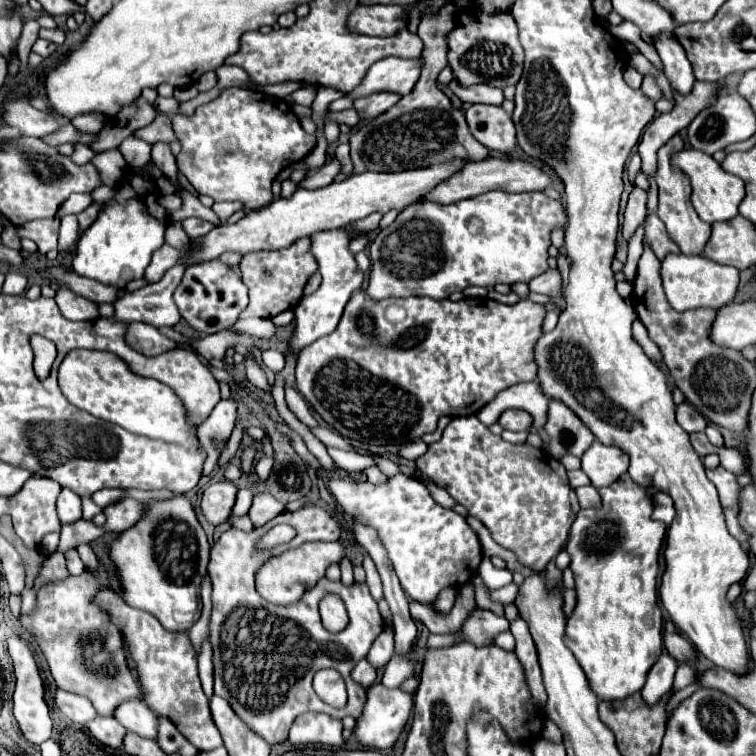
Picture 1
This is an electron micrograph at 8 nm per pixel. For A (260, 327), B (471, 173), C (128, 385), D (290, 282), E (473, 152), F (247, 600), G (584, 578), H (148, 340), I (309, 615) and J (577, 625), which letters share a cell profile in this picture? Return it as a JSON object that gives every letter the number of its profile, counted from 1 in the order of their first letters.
{"A":1,"B":2,"C":3,"D":4,"E":5,"F":6,"G":7,"H":8,"I":6,"J":7}

